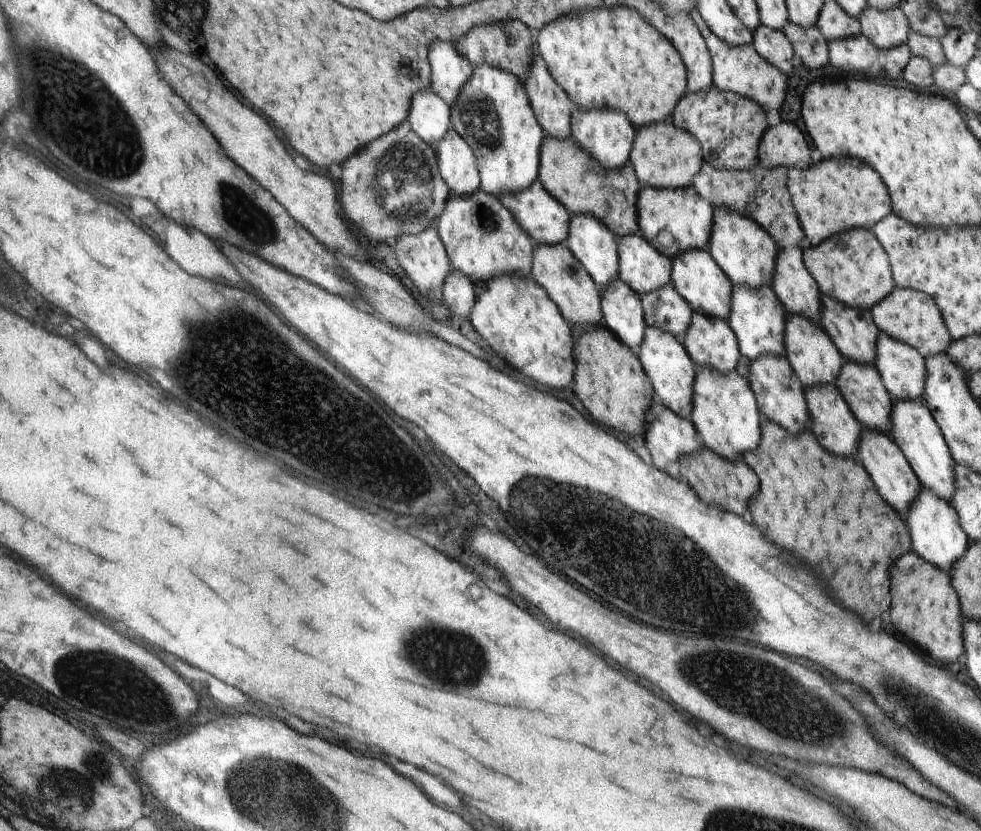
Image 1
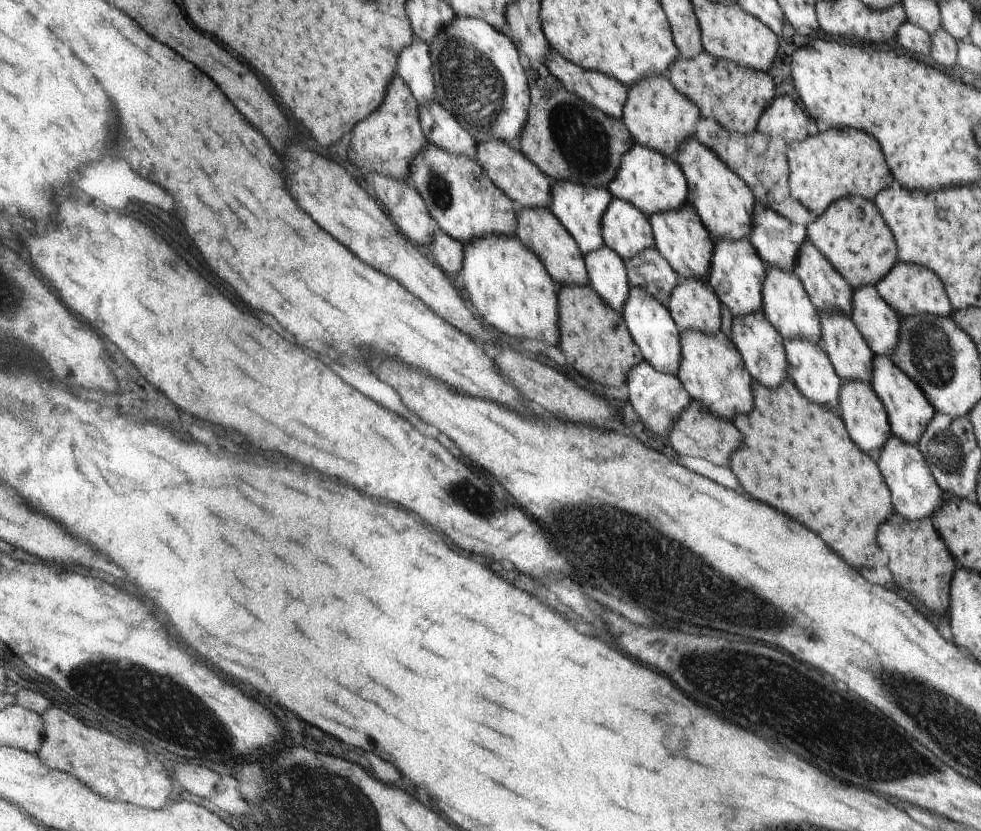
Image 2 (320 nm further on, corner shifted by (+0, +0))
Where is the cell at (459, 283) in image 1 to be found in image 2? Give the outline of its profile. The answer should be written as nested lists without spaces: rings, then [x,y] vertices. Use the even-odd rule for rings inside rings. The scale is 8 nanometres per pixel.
[[[434,233],[429,251],[443,271],[454,277],[459,274],[466,254],[460,241],[444,233]]]

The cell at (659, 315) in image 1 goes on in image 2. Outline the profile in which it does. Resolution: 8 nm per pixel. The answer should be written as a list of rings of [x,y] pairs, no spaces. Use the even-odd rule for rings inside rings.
[[[656,246],[627,258],[625,263],[629,267],[629,281],[635,287],[644,287],[668,308],[672,289],[679,283],[680,276]]]

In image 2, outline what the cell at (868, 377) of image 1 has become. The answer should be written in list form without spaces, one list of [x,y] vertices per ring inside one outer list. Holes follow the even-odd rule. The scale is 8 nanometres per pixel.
[[[821,311],[821,339],[818,342],[826,350],[832,360],[837,374],[844,380],[864,381],[871,383],[873,374],[873,362],[876,356],[869,346],[864,335],[857,329],[857,323],[852,316],[840,311]]]

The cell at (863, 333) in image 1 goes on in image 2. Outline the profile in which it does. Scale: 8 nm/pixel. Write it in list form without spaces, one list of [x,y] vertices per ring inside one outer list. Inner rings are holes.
[[[806,238],[801,244],[794,272],[804,283],[805,290],[809,293],[809,297],[814,302],[814,306],[820,312],[840,311],[845,315],[852,316],[854,290],[850,286],[850,282],[832,266],[829,259],[822,254],[821,250],[818,250],[818,247],[810,238]]]

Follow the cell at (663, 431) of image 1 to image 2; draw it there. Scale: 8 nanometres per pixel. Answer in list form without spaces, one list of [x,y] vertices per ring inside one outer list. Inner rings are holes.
[[[643,360],[628,374],[626,380],[629,401],[636,414],[641,418],[644,426],[659,435],[664,435],[673,429],[675,422],[680,418],[681,412],[688,408],[692,396],[685,389],[684,383],[676,375],[669,375],[656,370],[652,364]]]

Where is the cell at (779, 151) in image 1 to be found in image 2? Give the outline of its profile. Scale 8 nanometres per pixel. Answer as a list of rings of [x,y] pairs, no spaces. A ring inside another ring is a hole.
[[[790,95],[775,97],[770,110],[762,114],[757,128],[772,137],[785,138],[786,142],[800,142],[808,136],[808,118]]]

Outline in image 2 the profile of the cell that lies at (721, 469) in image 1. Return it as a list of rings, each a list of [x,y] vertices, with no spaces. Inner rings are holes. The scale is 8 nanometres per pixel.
[[[692,400],[688,408],[681,412],[680,418],[669,432],[669,440],[672,448],[679,455],[704,459],[715,465],[726,466],[730,454],[742,444],[742,434],[728,419],[711,413],[701,402]]]

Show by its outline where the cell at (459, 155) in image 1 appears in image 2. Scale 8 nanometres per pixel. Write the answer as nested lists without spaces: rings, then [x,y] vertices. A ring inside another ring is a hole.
[[[436,98],[426,104],[421,104],[420,121],[421,129],[425,131],[425,137],[429,143],[455,155],[476,158],[478,145],[476,138]]]

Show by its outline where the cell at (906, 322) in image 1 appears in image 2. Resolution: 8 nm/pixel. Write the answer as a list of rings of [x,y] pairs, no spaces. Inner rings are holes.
[[[898,260],[890,272],[875,284],[882,298],[900,317],[914,313],[933,314],[937,317],[950,317],[953,311],[944,283],[932,270],[924,265],[910,264]]]

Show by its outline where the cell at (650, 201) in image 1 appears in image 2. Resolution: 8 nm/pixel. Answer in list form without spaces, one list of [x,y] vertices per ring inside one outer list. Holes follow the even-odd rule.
[[[640,143],[634,144],[633,148],[621,158],[617,176],[609,182],[607,189],[614,199],[624,199],[633,203],[648,218],[652,218],[654,213],[677,209],[688,203],[688,179],[677,161]]]

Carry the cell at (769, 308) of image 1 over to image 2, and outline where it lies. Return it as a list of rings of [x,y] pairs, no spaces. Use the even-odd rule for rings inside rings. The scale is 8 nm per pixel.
[[[747,238],[718,239],[717,248],[714,249],[714,270],[709,270],[707,281],[722,299],[722,304],[726,304],[734,317],[749,315],[758,311],[764,313],[761,306],[764,304],[764,280],[767,269],[766,262],[760,257],[757,249]]]

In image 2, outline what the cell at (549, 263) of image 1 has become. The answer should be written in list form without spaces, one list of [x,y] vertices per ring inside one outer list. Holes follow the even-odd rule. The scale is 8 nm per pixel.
[[[549,207],[520,208],[517,236],[544,263],[551,277],[564,285],[590,285],[580,246]]]

